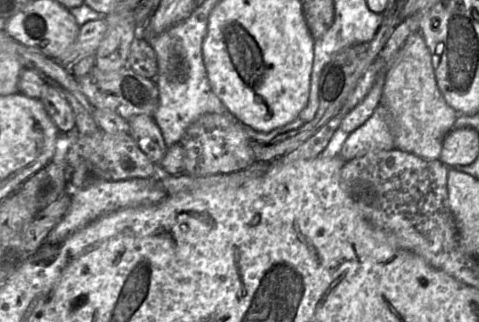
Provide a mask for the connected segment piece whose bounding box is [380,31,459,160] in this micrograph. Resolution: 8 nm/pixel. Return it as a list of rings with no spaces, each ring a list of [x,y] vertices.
[[[419,31],[408,36],[388,66],[380,103],[390,119],[394,149],[427,160],[440,158],[444,137],[454,127],[459,114],[447,104],[437,86],[432,56]]]

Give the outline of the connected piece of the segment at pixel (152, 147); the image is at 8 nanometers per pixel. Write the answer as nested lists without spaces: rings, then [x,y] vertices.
[[[136,115],[128,121],[128,124],[139,148],[159,166],[167,152],[167,146],[154,116]]]

